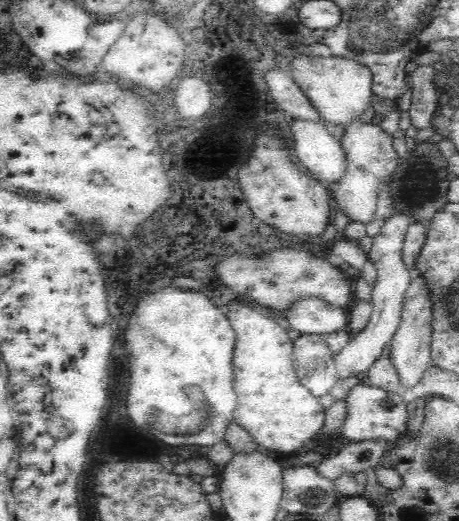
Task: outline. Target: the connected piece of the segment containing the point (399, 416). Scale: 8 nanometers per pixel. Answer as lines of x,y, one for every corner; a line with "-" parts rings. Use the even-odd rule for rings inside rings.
357,384
348,393
348,414
341,428
342,433
351,442
375,442
399,444
418,440
420,431
416,435
409,433
408,402
399,394
383,391
377,387

